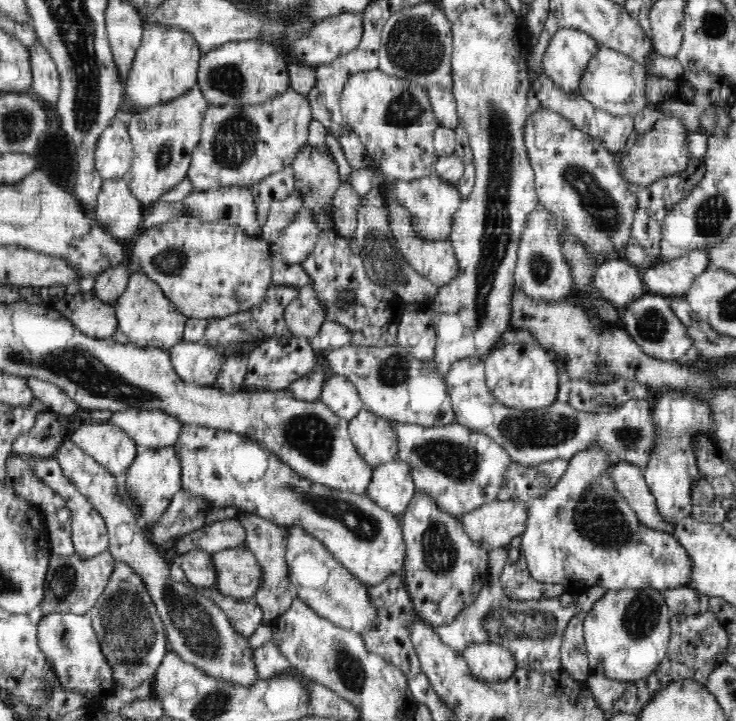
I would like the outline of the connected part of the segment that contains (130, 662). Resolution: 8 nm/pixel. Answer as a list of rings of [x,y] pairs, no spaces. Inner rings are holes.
[[[115,561],[114,572],[104,592],[88,614],[100,641],[101,651],[111,668],[114,689],[122,686],[134,690],[144,680],[155,676],[170,649],[167,646],[167,632],[147,585],[126,561]]]

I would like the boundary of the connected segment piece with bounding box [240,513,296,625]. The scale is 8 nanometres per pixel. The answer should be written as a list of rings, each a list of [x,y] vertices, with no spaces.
[[[252,513],[242,514],[240,523],[245,530],[244,546],[256,556],[257,563],[260,564],[261,568],[261,585],[254,596],[254,602],[261,608],[263,624],[272,624],[290,608],[296,597],[289,579],[288,563],[285,559],[288,527],[278,525]]]

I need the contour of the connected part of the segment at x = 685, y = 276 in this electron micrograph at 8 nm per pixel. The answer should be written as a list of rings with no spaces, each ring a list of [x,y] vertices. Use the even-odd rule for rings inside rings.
[[[697,249],[680,259],[661,259],[655,266],[642,270],[648,294],[685,297],[695,282],[712,268],[708,252]]]

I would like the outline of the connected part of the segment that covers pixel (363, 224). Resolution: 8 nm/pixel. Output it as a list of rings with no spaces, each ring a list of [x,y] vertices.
[[[360,206],[357,222],[356,243],[368,277],[379,286],[392,290],[406,304],[430,303],[437,296],[439,288],[420,277],[420,274],[409,267],[404,256],[401,256],[400,248],[397,247],[389,228],[388,213],[384,207]]]

